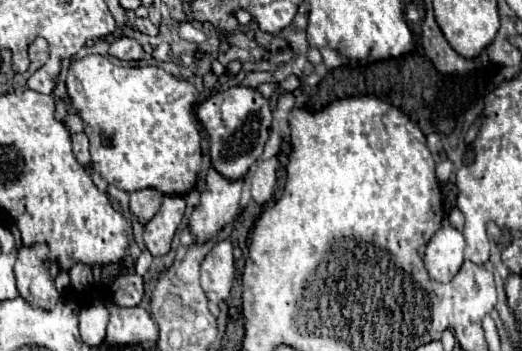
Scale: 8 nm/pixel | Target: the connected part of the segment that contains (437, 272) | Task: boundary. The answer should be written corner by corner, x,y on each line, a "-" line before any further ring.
448,219
442,221
442,227
428,241
424,263
430,277
442,283
450,281
464,263
464,235

